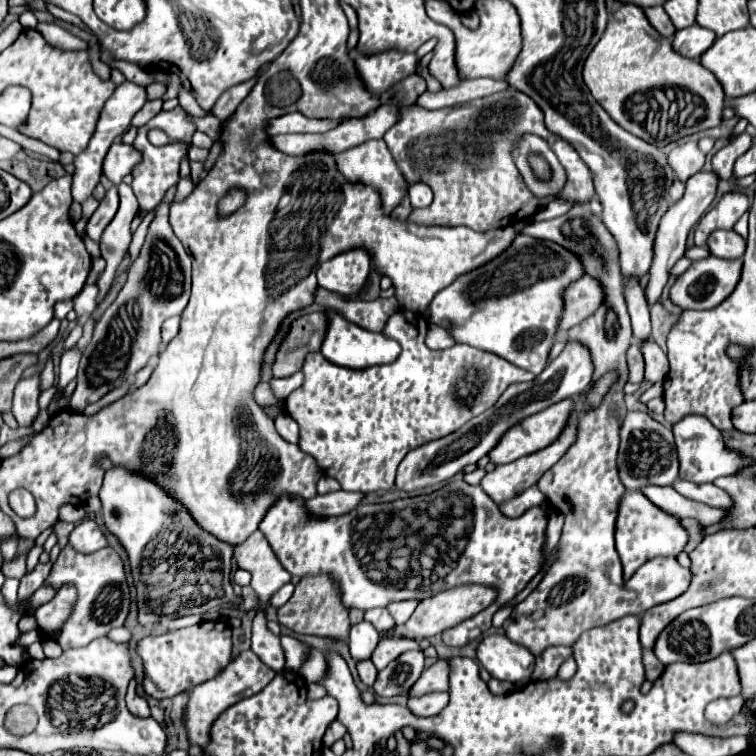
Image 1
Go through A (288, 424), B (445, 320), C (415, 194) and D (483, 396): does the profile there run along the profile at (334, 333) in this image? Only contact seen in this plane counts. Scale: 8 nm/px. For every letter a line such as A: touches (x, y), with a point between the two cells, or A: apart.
A: apart
B: apart
C: apart
D: touches (368, 366)

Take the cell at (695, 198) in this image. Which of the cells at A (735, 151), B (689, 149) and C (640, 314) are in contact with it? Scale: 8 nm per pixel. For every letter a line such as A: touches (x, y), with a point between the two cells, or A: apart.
A: touches (716, 173)
B: touches (693, 174)
C: touches (646, 298)

